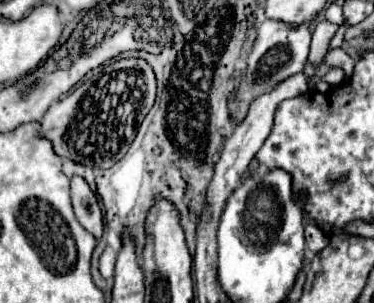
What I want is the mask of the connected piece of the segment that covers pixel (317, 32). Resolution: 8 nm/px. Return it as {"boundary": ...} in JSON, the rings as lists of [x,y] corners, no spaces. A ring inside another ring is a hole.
{"boundary":[[[322,20],[316,24],[314,28],[314,34],[312,34],[312,44],[310,44],[310,56],[308,56],[308,62],[310,64],[318,64],[322,62],[328,46],[330,46],[330,40],[332,36],[336,34],[336,26]]]}

